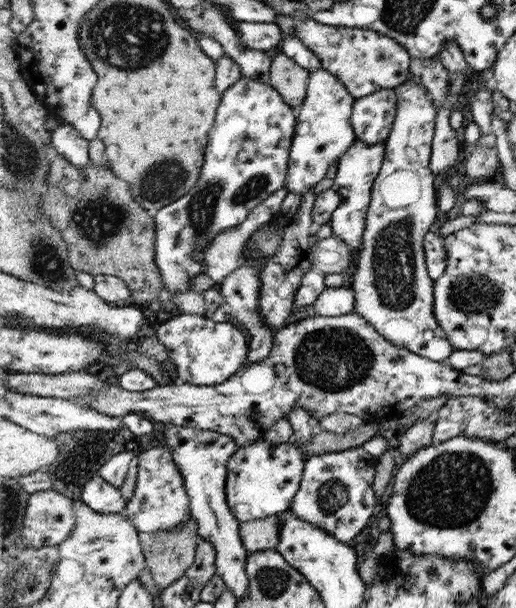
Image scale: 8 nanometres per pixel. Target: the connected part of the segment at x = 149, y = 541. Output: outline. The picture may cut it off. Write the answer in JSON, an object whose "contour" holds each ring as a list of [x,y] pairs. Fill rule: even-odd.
{"contour":[[[194,517],[190,524],[172,532],[140,533],[148,568],[165,591],[196,562],[199,547],[199,522]]]}

